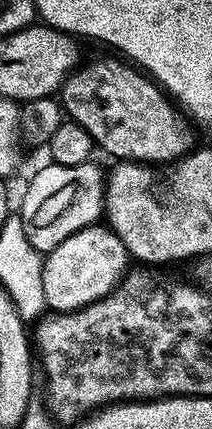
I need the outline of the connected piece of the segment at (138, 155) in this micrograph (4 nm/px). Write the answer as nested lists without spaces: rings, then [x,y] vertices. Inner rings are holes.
[[[106,57],[103,61],[90,61],[87,65],[82,63],[70,73],[60,90],[60,104],[65,116],[80,127],[84,127],[84,131],[92,135],[95,146],[101,152],[103,149],[106,153],[115,153],[115,158],[143,163],[151,163],[150,161],[174,163],[185,157],[192,149],[190,129],[186,126],[187,118],[178,117],[179,110],[175,102],[147,74],[125,60],[117,60],[113,61],[112,58]]]

